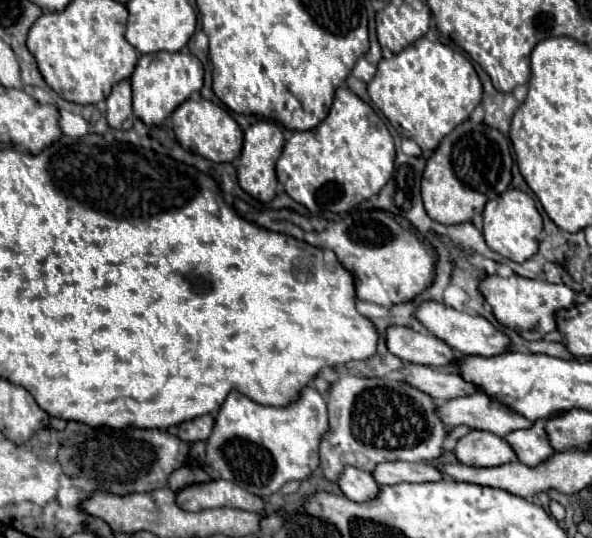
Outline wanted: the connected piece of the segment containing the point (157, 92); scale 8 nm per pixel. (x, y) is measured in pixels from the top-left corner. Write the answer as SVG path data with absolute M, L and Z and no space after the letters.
M155 52L141 54L135 72L129 78L133 88L133 114L145 124L161 124L171 112L203 86L203 66L193 54L185 52Z

